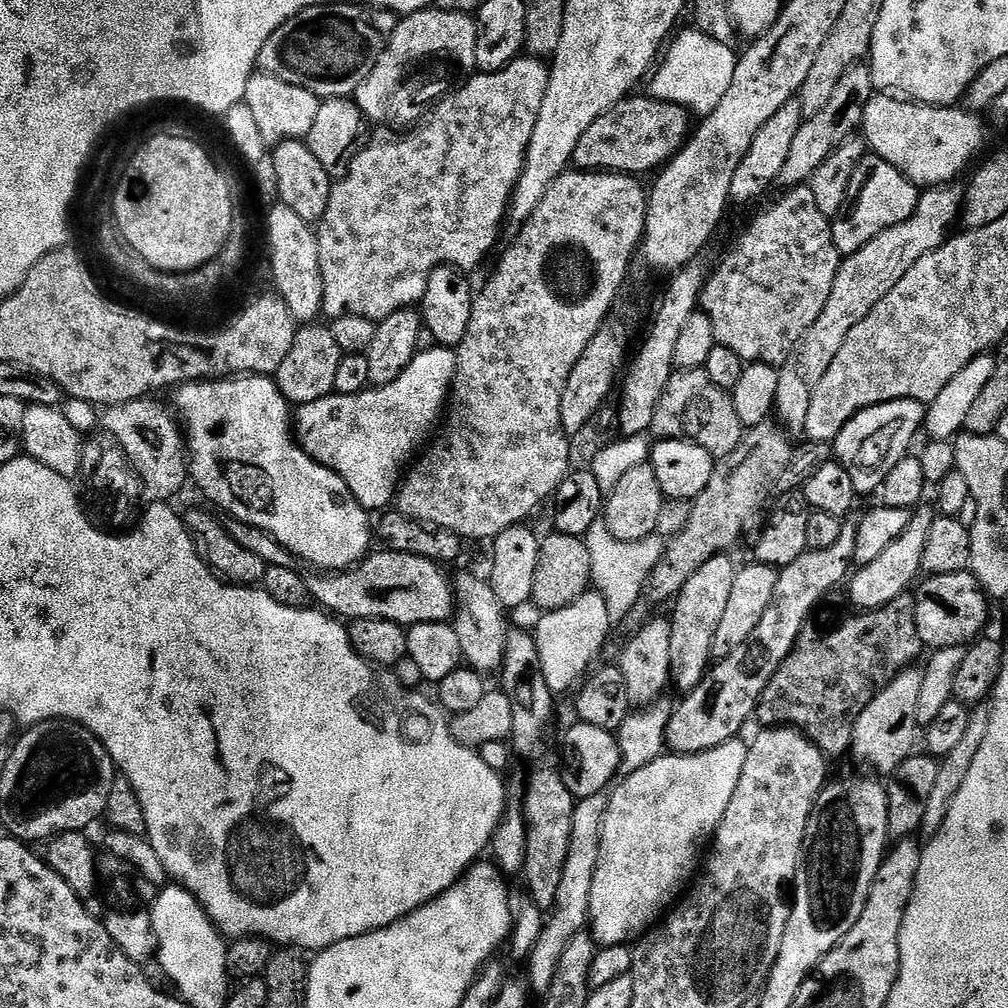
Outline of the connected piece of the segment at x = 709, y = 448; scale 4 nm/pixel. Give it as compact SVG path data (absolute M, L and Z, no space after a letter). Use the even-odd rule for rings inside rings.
M704 370L673 371L670 382L666 382L666 390L662 390L656 403L650 429L657 441L687 440L714 458L730 455L740 445L745 431L735 413L731 395L716 386Z

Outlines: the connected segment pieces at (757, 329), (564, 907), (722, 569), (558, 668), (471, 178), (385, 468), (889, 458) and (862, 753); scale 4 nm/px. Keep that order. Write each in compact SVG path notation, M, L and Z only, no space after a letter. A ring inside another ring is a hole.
M801 186L799 188L790 188L783 193L777 204L772 204L757 220L752 220L748 224L748 229L741 234L736 240L736 245L729 250L724 256L724 261L716 268L716 273L711 273L710 279L705 283L702 291L702 304L708 313L709 319L712 320L713 336L717 345L728 347L734 354L740 356L744 362L755 362L758 364L770 364L779 366L788 359L789 353L792 352L801 337L806 334L812 323L822 312L822 306L832 289L833 278L836 277L836 271L840 268L841 255L836 251L832 241L832 230L830 227L829 217L824 216L818 210L818 202L814 202L814 194L811 187Z
M607 791L594 794L590 798L579 801L573 810L571 823L569 853L566 854L565 866L562 868L561 882L558 885L556 904L550 909L542 934L532 950L532 955L527 961L528 972L532 975L532 984L537 990L550 986L554 976L558 958L566 948L566 942L574 934L585 931L590 920L590 890L594 882L594 870L600 861L600 843L602 842L602 826L608 809Z
M721 554L702 562L694 574L675 597L671 605L670 619L670 670L672 671L671 683L681 688L681 693L692 692L702 681L704 673L710 667L712 653L712 638L722 618L722 610L726 610L726 601L730 590L734 586L737 565L732 565L731 555ZM676 604L676 605L675 605Z
M595 590L584 592L568 606L562 606L562 610L543 613L539 618L541 620L536 624L534 637L538 658L541 659L541 673L549 690L560 694L572 686L574 688L593 667L592 659L599 654L614 623L603 594Z
M524 59L512 60L497 72L480 72L468 78L468 81L453 96L446 97L445 95L439 101L441 104L432 113L429 111L411 129L413 132L409 136L402 137L397 144L372 144L369 148L361 147L353 155L347 174L333 183L326 214L318 222L318 254L322 266L322 306L325 317L361 316L377 322L385 320L390 314L403 308L412 308L423 301L428 289L428 279L435 268L444 265L461 270L476 268L487 256L488 250L496 242L496 235L500 232L500 219L502 221L505 219L508 201L512 199L512 190L516 187L516 180L524 169L524 155L528 149L530 134L534 130L536 111L540 108L542 86L548 82L549 69L545 65L543 68L540 65L543 63L539 59Z
M448 346L424 351L417 351L394 382L369 387L356 396L331 394L295 409L295 443L307 456L338 474L365 510L384 510L393 503L406 465L445 411L456 378L455 351Z
M891 400L885 404L875 404L850 418L834 441L834 459L846 470L850 482L858 494L875 494L878 486L898 466L903 456L909 455L912 439L916 431L926 424L926 408L918 400Z
M908 666L897 673L885 688L881 688L854 722L851 755L856 755L864 764L873 764L883 774L891 774L913 755L915 748L912 747L918 744L918 696L922 689L923 674L923 667Z

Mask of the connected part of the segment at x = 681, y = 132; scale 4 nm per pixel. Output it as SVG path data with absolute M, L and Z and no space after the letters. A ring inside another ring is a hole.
M647 94L629 95L590 122L572 154L572 164L586 172L655 173L668 163L689 139L689 113L677 104L653 100Z

